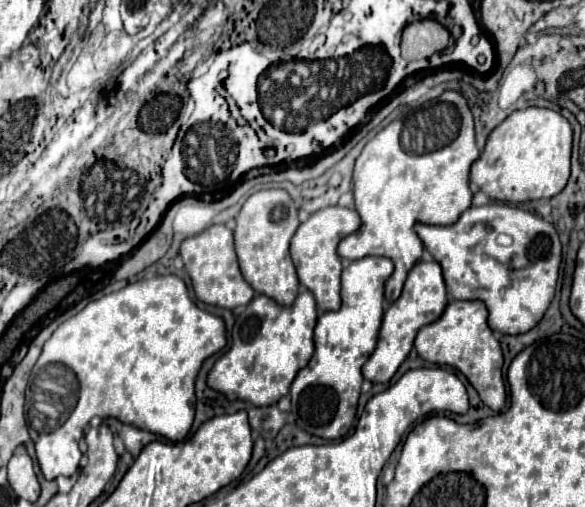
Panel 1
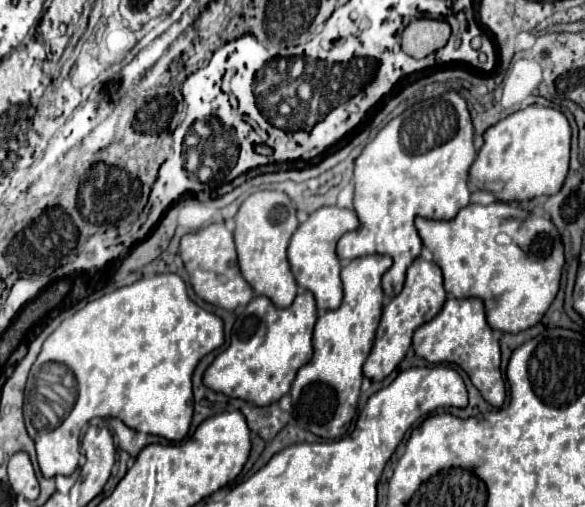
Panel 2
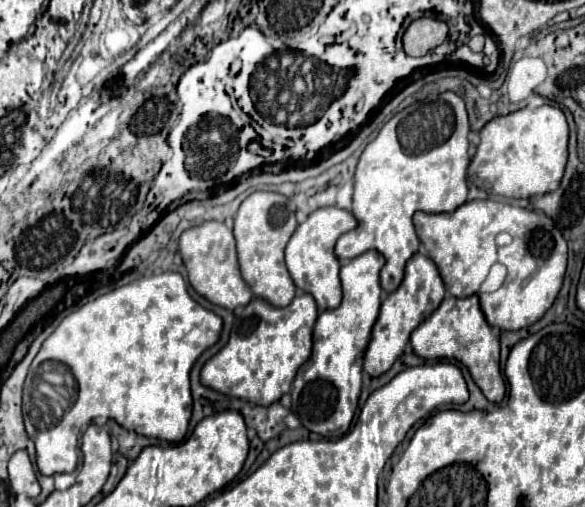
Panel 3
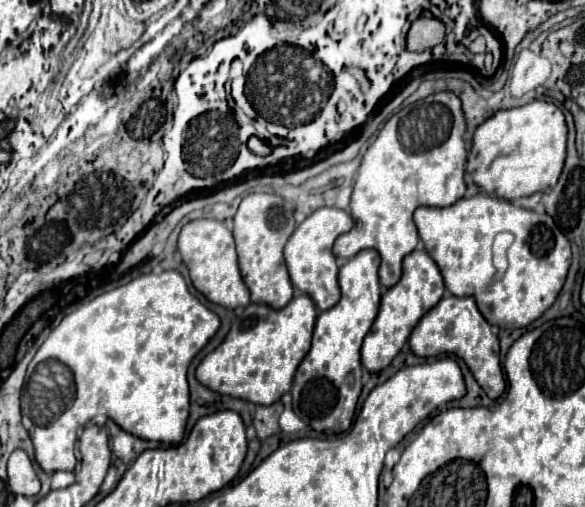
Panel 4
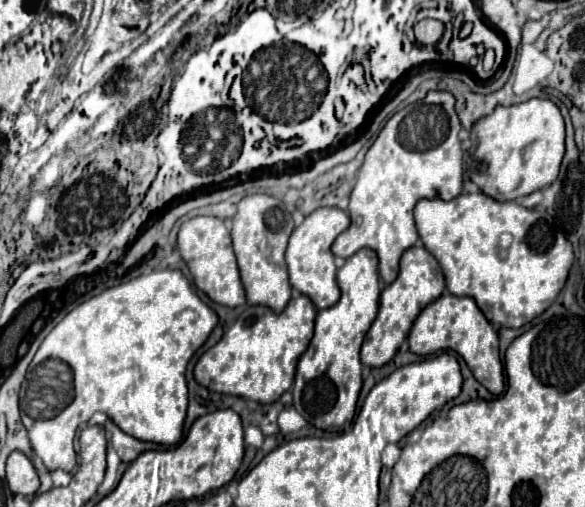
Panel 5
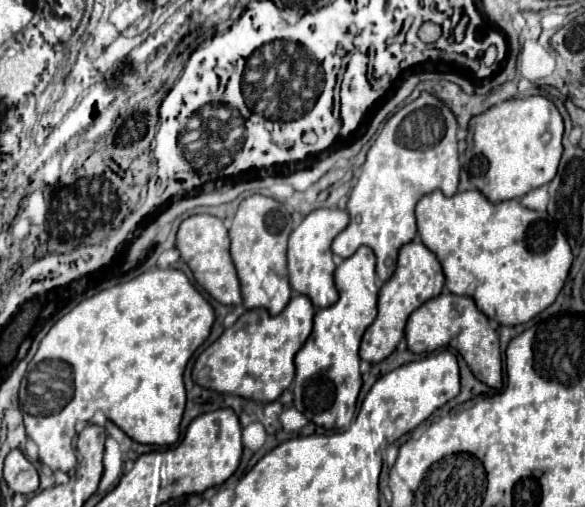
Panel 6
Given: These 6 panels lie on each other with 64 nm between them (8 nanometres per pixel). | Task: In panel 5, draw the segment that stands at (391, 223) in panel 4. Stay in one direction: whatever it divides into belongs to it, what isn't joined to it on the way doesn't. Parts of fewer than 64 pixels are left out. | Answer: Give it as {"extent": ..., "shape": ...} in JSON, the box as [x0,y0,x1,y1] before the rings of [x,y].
{"extent":[332,92,462,284],"shape":[[[428,92],[428,104],[438,104],[446,110],[450,118],[448,138],[430,150],[408,150],[398,142],[398,124],[404,120],[404,112],[392,116],[376,142],[366,152],[364,164],[358,170],[356,186],[350,194],[350,218],[352,224],[344,230],[332,244],[332,252],[340,258],[350,258],[360,248],[372,248],[380,260],[380,280],[392,284],[398,276],[398,262],[406,248],[414,246],[418,240],[414,224],[414,206],[422,198],[440,196],[442,200],[452,200],[462,192],[462,150],[460,150],[460,120],[454,110],[454,98],[448,92]]]}

